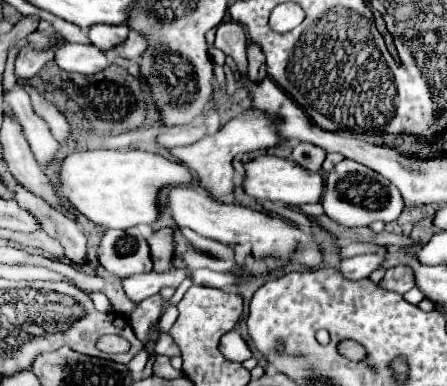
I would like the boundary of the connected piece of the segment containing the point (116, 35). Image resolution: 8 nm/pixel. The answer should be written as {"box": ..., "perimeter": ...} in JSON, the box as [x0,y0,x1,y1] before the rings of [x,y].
{"box":[89,24,129,52],"perimeter":[[[97,24],[89,28],[89,40],[103,52],[111,50],[113,46],[121,44],[129,34],[127,26],[105,26],[105,24]]]}

